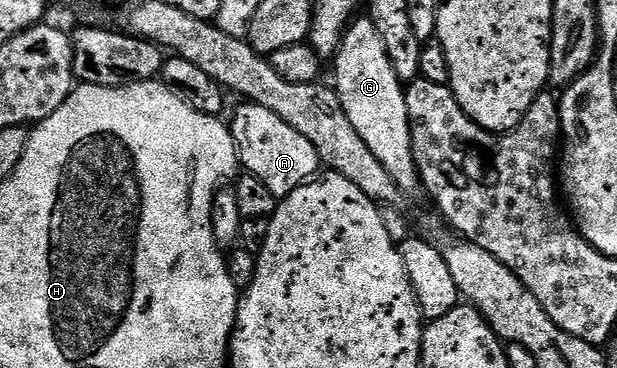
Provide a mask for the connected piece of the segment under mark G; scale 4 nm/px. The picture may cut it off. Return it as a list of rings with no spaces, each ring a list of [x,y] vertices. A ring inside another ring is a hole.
[[[357,17],[344,31],[344,41],[336,52],[334,65],[334,89],[342,108],[346,108],[346,116],[350,116],[350,124],[354,124],[358,136],[366,140],[366,148],[374,152],[374,157],[386,172],[390,172],[394,184],[398,184],[404,195],[421,193],[420,170],[412,151],[405,87],[394,72],[390,56],[386,56],[386,44],[382,44],[382,36],[378,36],[378,28],[374,28],[371,18]]]

